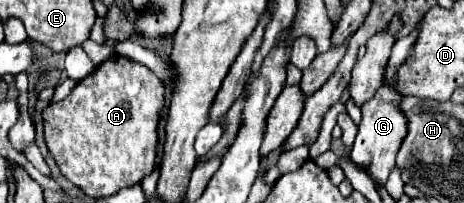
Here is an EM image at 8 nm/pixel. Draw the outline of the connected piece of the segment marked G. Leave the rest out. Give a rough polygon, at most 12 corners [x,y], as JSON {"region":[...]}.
{"region":[[400,93],[362,107],[352,161],[380,187],[406,131]]}

